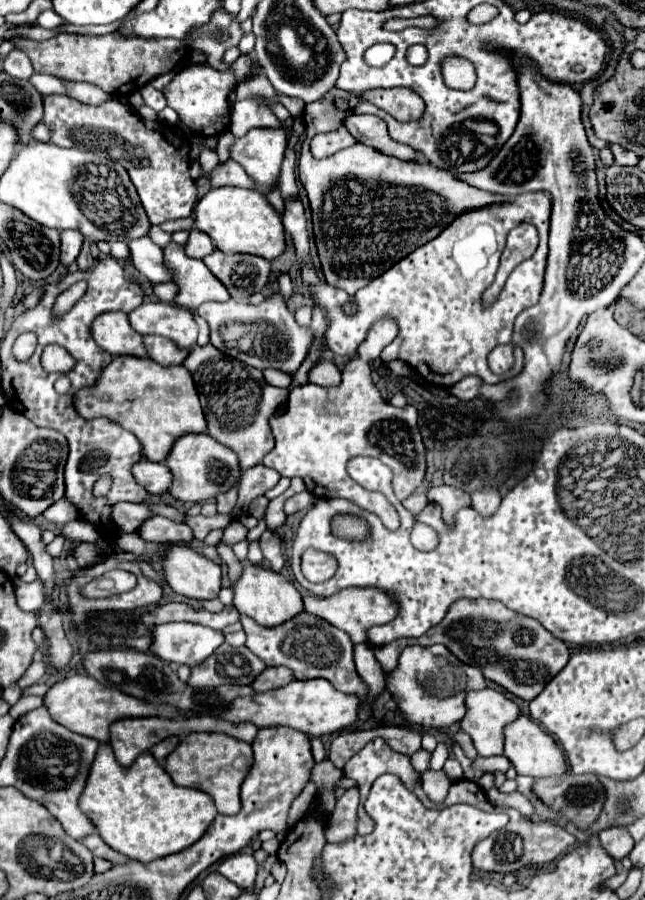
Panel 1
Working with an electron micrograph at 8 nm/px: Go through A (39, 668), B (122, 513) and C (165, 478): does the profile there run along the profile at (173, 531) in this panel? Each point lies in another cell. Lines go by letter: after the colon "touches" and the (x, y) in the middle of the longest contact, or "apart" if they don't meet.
A: apart
B: touches (144, 520)
C: apart

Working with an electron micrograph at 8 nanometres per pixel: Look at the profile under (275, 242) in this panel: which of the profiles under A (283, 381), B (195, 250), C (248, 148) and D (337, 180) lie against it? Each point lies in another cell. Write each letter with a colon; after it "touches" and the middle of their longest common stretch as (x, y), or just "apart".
A: apart
B: touches (206, 234)
C: touches (260, 190)
D: apart

